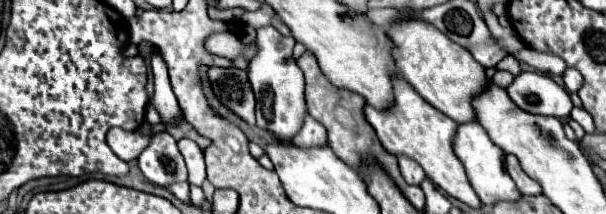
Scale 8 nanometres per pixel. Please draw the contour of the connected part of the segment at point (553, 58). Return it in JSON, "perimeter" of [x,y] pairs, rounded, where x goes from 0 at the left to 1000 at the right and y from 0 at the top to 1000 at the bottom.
{"perimeter":[[[863,220],[860,238],[853,248],[843,248],[853,285],[860,294],[870,294],[873,313],[886,322],[886,332],[896,332],[896,341],[916,341],[916,350],[926,350],[936,304],[929,294],[929,276],[922,276],[919,257],[903,257],[903,248],[889,248],[876,220]]]}

